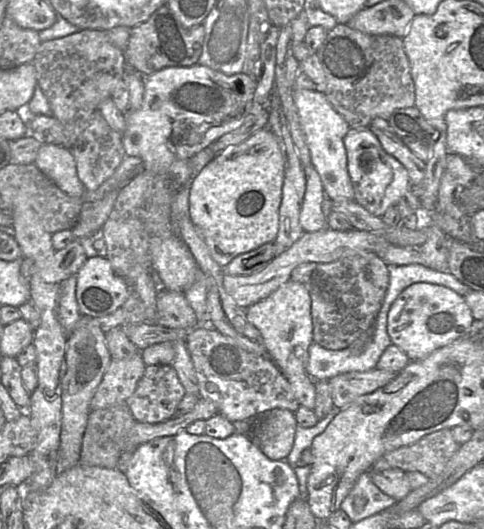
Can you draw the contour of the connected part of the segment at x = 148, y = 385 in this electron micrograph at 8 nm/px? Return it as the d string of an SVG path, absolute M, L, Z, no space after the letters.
M171 365L147 366L126 404L136 421L156 424L173 417L185 394Z

